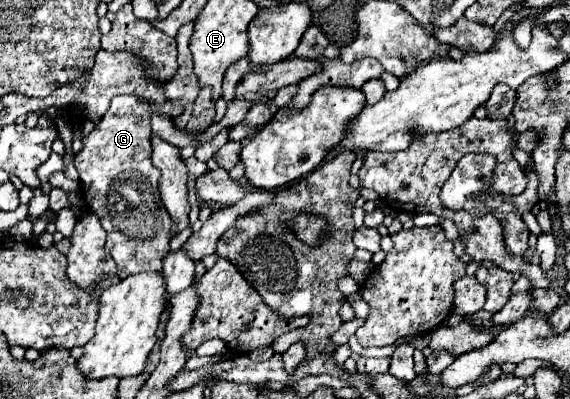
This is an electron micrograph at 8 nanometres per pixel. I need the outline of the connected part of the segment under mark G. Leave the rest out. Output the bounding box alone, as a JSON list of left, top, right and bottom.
[76,95,172,277]

